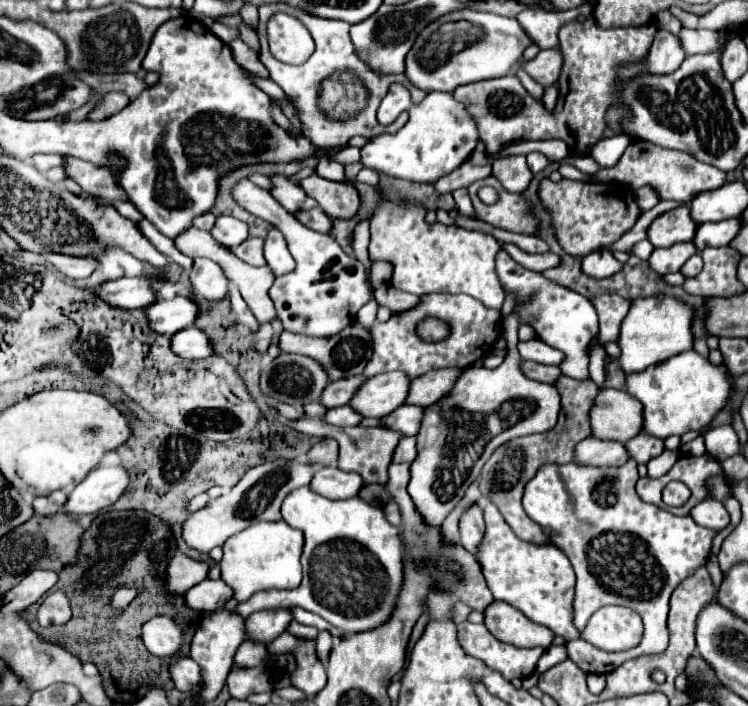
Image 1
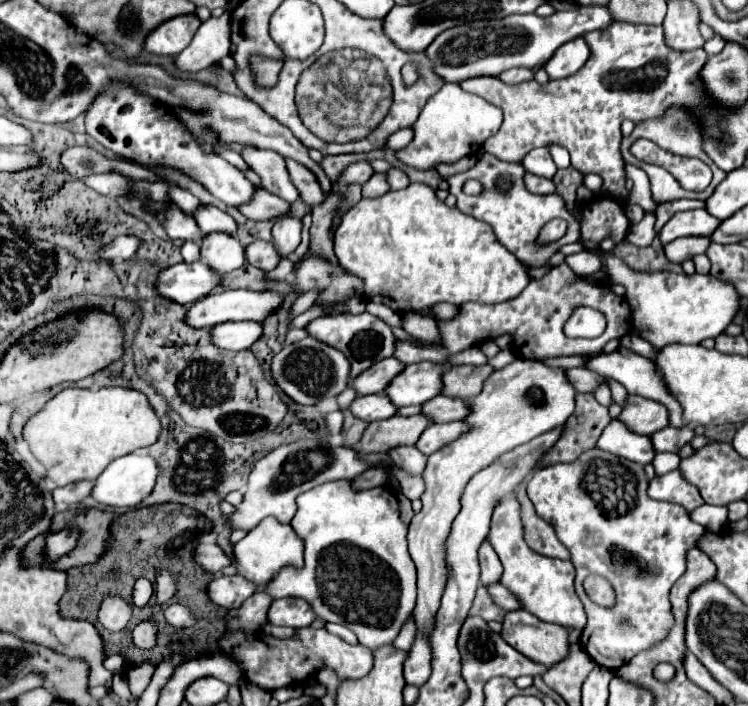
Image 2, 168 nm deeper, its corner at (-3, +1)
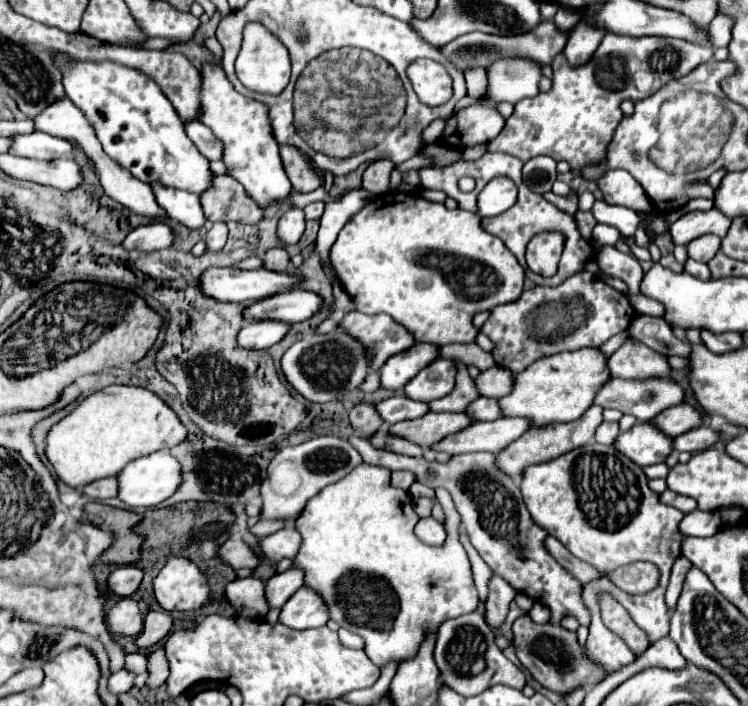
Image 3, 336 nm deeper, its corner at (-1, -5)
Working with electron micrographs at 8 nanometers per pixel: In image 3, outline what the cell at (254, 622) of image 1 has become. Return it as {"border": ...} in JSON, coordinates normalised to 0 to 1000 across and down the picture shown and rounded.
{"border":[[[410,833],[397,836],[397,841],[392,841],[381,853],[373,870],[373,881],[392,892],[426,890],[426,887],[434,887],[437,878],[440,878],[440,870],[432,850],[424,847],[418,836],[410,836]]]}

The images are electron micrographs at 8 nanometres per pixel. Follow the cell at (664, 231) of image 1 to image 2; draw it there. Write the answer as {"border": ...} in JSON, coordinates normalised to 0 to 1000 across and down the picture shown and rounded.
{"border":[[[921,297],[902,303],[881,329],[884,346],[894,346],[910,334],[951,334],[964,314],[945,297]]]}

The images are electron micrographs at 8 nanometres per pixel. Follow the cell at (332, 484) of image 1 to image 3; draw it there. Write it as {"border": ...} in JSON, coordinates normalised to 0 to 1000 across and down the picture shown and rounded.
{"border":[[[523,669],[523,683],[525,688],[544,694],[555,683],[555,674],[549,669]]]}

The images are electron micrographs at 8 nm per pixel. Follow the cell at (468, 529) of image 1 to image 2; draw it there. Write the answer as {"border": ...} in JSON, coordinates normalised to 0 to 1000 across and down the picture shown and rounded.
{"border":[[[646,768],[640,776],[640,796],[643,796],[643,827],[646,830],[664,827],[670,822],[672,802],[662,788],[662,779],[651,768]]]}

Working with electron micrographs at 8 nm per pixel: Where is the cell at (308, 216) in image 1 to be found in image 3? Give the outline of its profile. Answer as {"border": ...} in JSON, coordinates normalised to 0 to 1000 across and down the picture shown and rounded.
{"border":[[[306,246],[285,252],[285,266],[269,275],[269,289],[277,314],[314,312],[338,317],[346,314],[349,306],[354,306],[354,295],[344,292],[344,286],[338,286],[338,280],[328,275],[328,266]]]}

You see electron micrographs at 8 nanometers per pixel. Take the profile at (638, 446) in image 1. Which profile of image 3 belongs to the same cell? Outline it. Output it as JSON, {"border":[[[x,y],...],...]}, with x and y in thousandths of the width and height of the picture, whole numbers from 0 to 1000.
{"border":[[[932,603],[926,609],[918,609],[916,615],[908,615],[900,620],[900,637],[902,640],[934,640],[943,635],[951,635],[959,626],[959,612],[943,603]]]}

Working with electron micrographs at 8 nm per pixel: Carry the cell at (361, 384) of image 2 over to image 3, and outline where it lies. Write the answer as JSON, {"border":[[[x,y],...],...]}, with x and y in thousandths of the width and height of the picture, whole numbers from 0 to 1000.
{"border":[[[557,484],[547,496],[528,501],[515,513],[515,518],[507,527],[507,541],[509,550],[523,552],[523,555],[536,555],[539,547],[574,513],[584,507],[584,490],[582,487],[568,487]]]}

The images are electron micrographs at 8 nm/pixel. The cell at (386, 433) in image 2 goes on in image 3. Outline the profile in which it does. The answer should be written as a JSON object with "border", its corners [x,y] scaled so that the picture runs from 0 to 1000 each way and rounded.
{"border":[[[574,584],[563,592],[539,595],[539,598],[531,598],[525,603],[520,603],[520,615],[547,620],[549,626],[560,629],[563,635],[571,635],[579,626],[587,626],[598,615],[614,612],[627,601],[630,601],[630,592],[619,584],[616,586],[608,586],[608,584],[598,584],[598,586]]]}

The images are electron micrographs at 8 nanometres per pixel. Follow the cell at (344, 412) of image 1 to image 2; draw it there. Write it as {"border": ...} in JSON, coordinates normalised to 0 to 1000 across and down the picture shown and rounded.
{"border":[[[493,558],[493,561],[480,561],[469,575],[467,584],[472,589],[480,589],[491,598],[499,595],[512,595],[512,592],[523,592],[531,586],[531,575],[520,567],[517,558]]]}

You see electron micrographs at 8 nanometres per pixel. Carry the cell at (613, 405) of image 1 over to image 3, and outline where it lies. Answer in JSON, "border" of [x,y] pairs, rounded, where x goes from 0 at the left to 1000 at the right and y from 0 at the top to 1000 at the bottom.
{"border":[[[910,572],[910,575],[900,575],[894,581],[886,581],[884,586],[878,586],[878,592],[873,592],[873,601],[894,620],[902,620],[929,603],[937,601],[937,581],[921,575],[921,572]]]}

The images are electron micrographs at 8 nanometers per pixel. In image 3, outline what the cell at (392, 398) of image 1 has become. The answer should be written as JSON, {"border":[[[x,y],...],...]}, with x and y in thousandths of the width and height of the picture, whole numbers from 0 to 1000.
{"border":[[[579,510],[568,518],[541,550],[544,564],[557,564],[557,569],[576,569],[598,561],[608,547],[608,518],[603,510]]]}

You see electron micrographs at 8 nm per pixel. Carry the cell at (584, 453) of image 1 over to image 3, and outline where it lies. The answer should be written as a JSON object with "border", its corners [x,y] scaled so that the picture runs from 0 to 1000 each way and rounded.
{"border":[[[852,598],[838,612],[830,612],[822,623],[822,637],[836,643],[852,660],[870,660],[878,654],[889,654],[889,649],[900,637],[900,623],[889,618],[873,601]]]}

